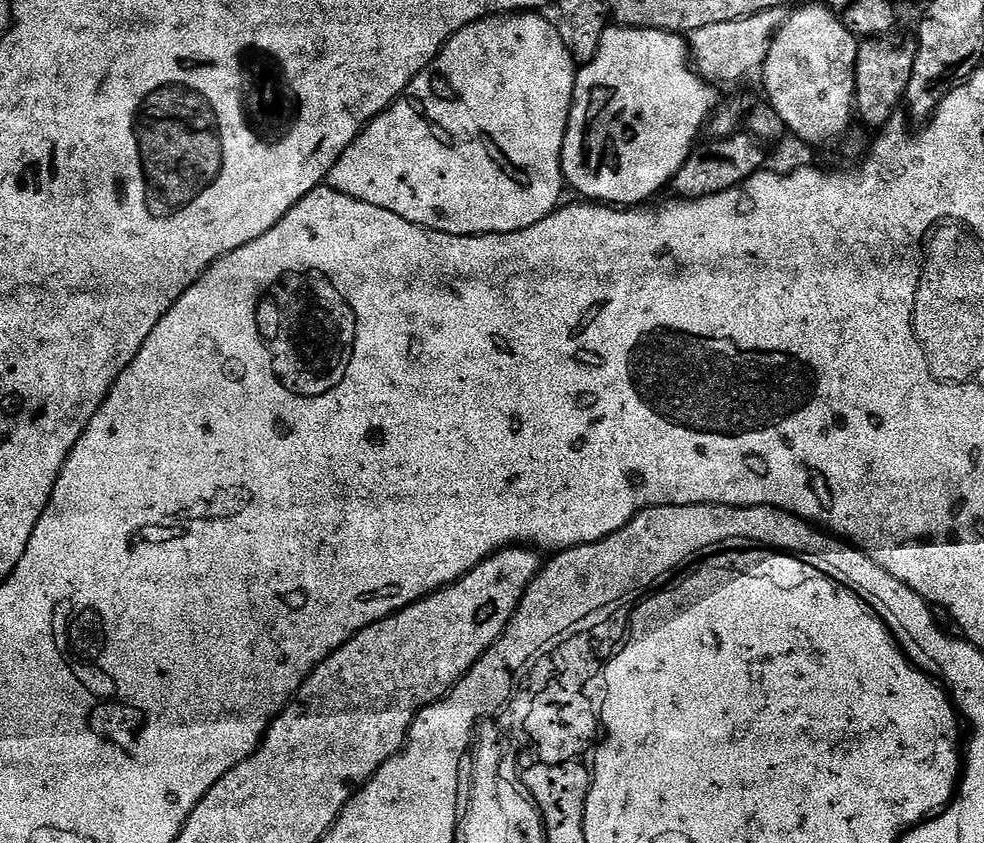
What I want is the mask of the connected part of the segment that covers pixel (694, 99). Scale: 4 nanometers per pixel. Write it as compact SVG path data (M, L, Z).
M608 26L601 34L601 42L598 45L597 53L588 64L583 65L577 71L576 85L572 95L572 109L570 118L566 126L566 138L562 146L562 170L569 189L577 188L581 192L583 199L588 202L599 202L609 206L640 206L651 196L656 196L665 187L671 185L673 178L682 170L682 166L687 162L697 147L696 139L700 136L700 131L705 131L706 125L712 119L712 113L716 111L721 103L717 85L709 82L696 71L690 59L690 44L683 35L674 32L663 32L662 30L650 30L649 28L621 28L619 26Z

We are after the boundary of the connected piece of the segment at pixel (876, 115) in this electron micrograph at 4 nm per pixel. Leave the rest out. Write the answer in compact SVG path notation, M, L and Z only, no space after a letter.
M864 38L860 40L860 49L856 59L856 102L855 115L864 124L875 130L897 115L896 108L905 103L904 95L910 86L910 73L914 70L916 41L908 38L905 44L895 44L892 38Z

